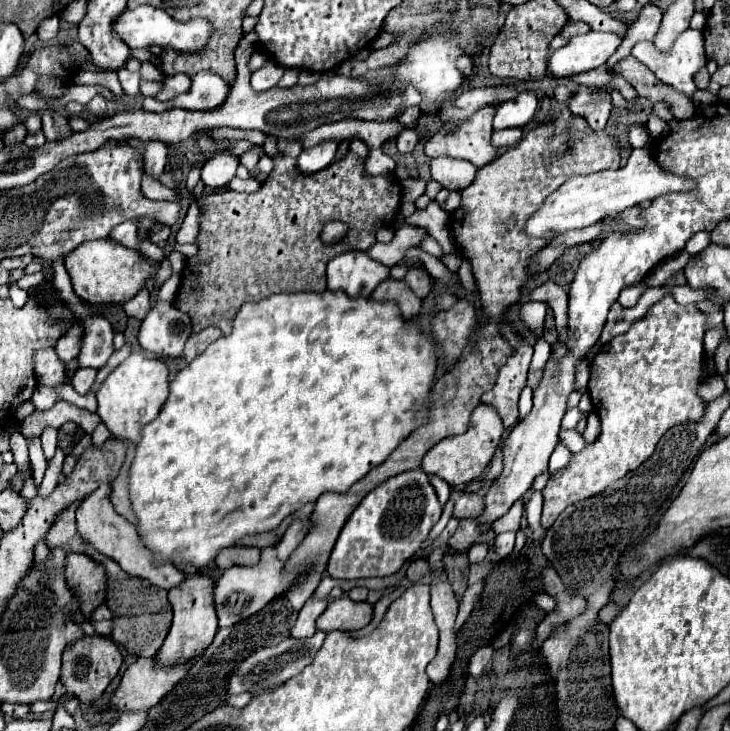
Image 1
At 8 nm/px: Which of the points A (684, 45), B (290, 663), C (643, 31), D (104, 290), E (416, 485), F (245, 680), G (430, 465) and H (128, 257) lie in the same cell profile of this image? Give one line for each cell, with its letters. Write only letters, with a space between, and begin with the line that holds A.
A
B F
C
D H
E
G

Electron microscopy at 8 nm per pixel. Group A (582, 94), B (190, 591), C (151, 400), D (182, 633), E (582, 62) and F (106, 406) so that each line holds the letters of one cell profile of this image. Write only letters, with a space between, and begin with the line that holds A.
A
B D
C F
E

